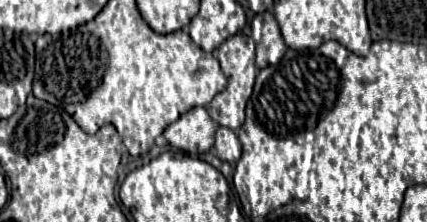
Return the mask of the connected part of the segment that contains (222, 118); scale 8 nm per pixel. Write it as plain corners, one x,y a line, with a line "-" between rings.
235,34
235,36
227,38
227,42
223,42
217,48
217,59
222,72
227,77
227,88
211,100
207,112
219,126
227,126
231,130
237,130
245,120
245,104
253,92
253,84
255,84
255,76
257,76
255,44
251,42
251,38
247,34

